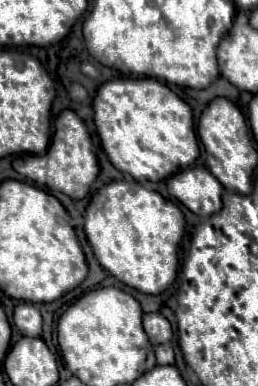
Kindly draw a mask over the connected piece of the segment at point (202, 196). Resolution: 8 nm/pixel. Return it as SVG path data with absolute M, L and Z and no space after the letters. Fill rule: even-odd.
M190 167L168 179L168 193L196 215L222 209L222 185L206 167Z

